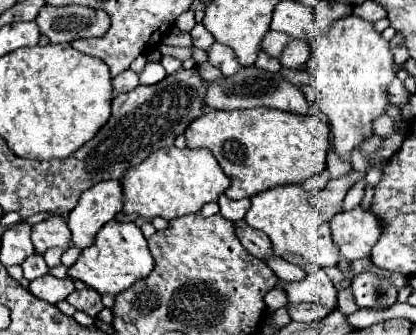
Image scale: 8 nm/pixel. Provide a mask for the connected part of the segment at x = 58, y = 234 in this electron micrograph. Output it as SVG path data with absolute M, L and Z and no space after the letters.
M53 215L51 219L33 225L31 239L33 239L35 251L43 255L47 249L53 249L53 247L67 249L71 245L71 231L63 217Z

